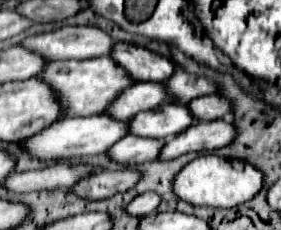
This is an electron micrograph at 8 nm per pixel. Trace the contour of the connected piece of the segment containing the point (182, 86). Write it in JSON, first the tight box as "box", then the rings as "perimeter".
{"box":[164,68,216,106],"perimeter":[[[178,68],[168,80],[164,80],[164,86],[166,90],[170,90],[170,94],[174,94],[174,104],[178,106],[190,102],[192,98],[214,94],[214,88],[216,88],[206,78],[192,76],[182,68]]]}

